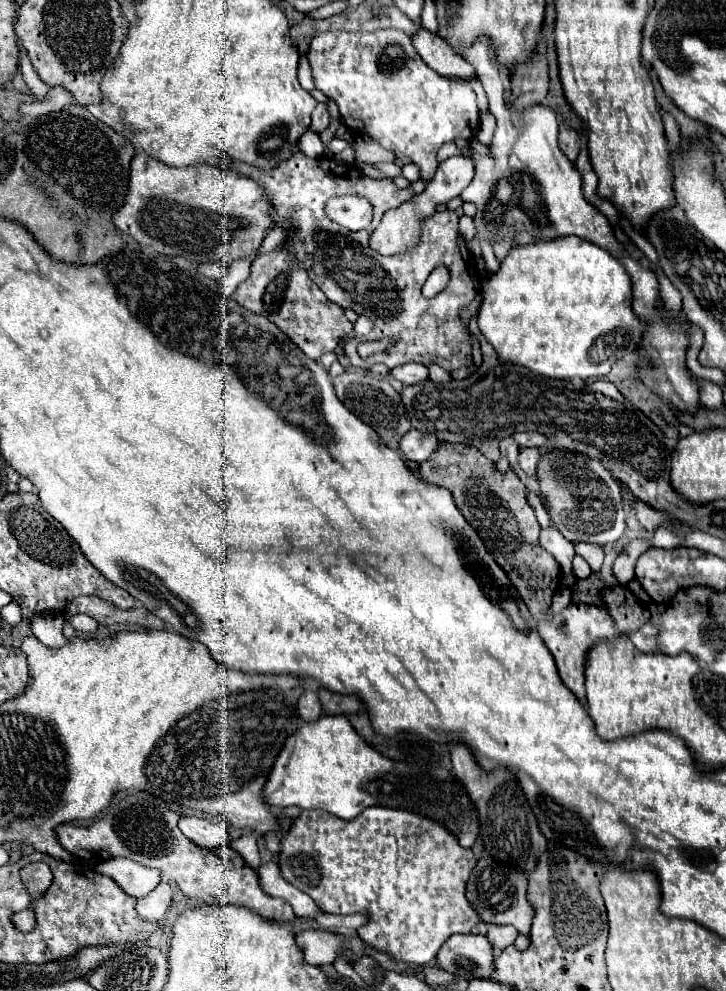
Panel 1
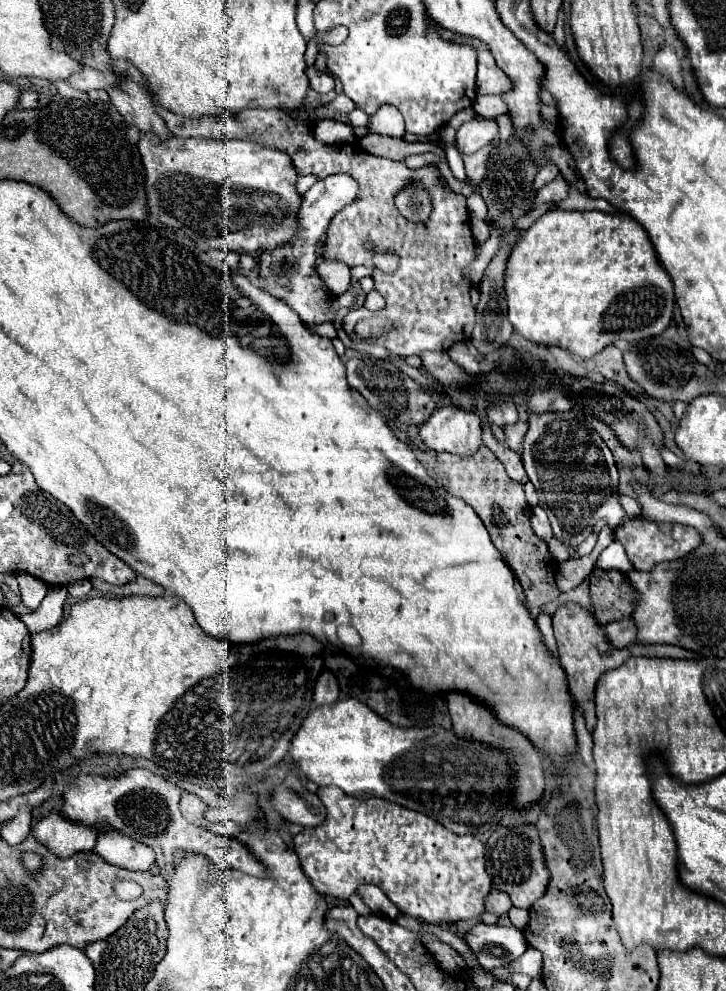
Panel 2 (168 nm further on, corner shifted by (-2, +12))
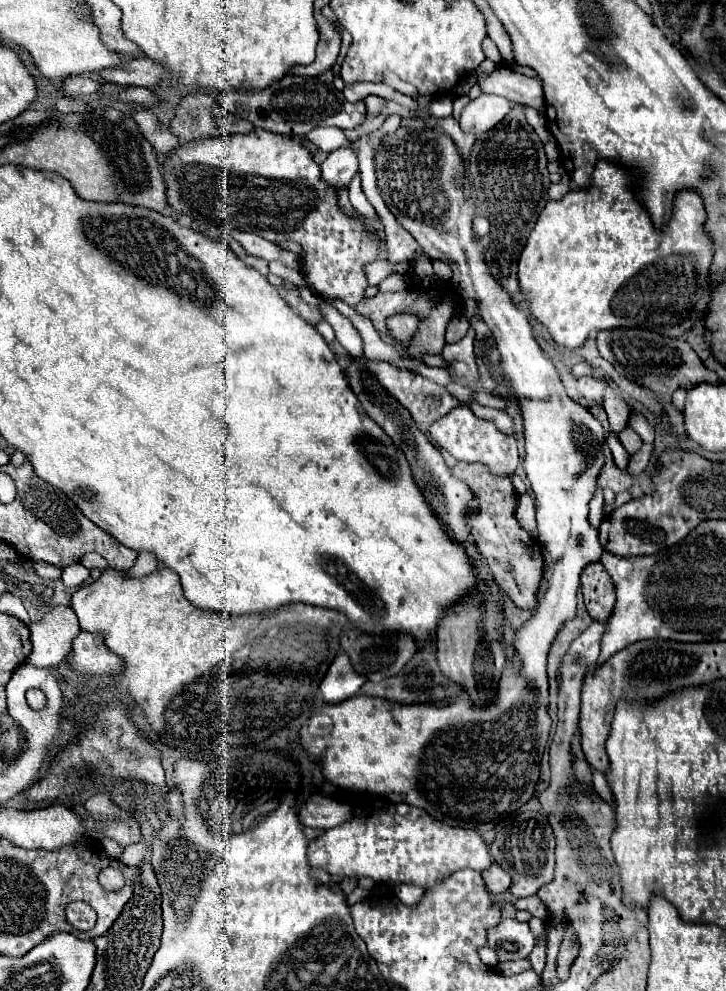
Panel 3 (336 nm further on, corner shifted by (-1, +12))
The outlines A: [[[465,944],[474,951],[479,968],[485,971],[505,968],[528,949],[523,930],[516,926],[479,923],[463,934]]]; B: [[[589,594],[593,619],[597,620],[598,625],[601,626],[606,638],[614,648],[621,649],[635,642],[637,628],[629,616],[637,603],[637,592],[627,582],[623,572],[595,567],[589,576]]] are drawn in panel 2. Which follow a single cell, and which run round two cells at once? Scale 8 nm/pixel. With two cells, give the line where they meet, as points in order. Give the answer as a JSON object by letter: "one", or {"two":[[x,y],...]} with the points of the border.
{"A":"one","B":{"two":[[628,617],[615,619],[601,626]]}}

